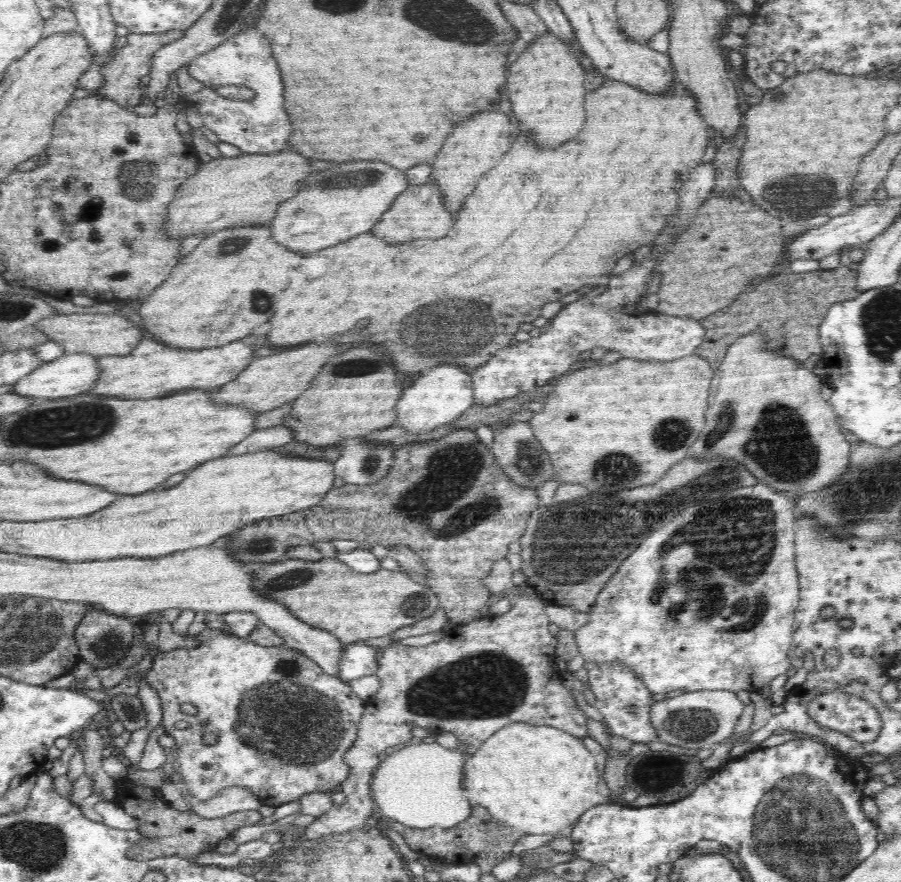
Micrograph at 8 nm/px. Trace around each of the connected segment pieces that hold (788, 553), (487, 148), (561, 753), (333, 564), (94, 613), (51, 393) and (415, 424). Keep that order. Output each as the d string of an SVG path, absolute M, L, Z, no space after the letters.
M762 482L754 486L735 488L717 499L692 505L677 514L667 525L651 532L630 554L630 558L618 567L616 574L608 580L608 584L598 592L594 604L589 610L590 620L582 628L574 630L579 653L584 660L592 660L596 664L622 663L630 667L636 677L644 681L644 685L652 694L665 694L672 690L682 689L684 692L695 690L728 690L734 693L739 690L749 692L761 690L766 684L780 674L786 674L792 665L788 652L793 644L792 622L794 612L798 608L798 572L796 572L796 547L794 546L797 518L792 510L792 501L779 491L775 491Z
M500 110L496 112L484 112L478 114L466 122L462 122L462 126L458 126L458 130L454 130L450 134L450 138L446 138L440 154L434 159L434 166L431 168L431 182L440 188L440 192L446 196L446 208L448 210L460 210L462 202L466 202L464 196L468 196L476 182L494 166L498 164L500 156L506 154L506 150L510 150L512 144L512 128L510 128L510 120L508 116L504 116Z
M511 722L498 729L498 732L491 734L486 742L482 742L482 746L478 748L478 752L474 752L464 763L462 788L464 788L466 798L470 800L470 804L473 807L474 804L480 804L480 806L488 810L488 813L493 819L502 822L503 825L510 826L512 829L516 828L524 834L552 834L556 836L569 825L575 824L578 818L581 818L582 814L590 808L610 803L609 797L601 796L600 792L598 792L598 782L600 780L601 777L597 770L596 758L594 758L594 754L590 750L585 748L582 738L576 737L562 729L554 728L553 726L534 726L530 725L530 723Z
M331 557L318 561L290 559L280 564L262 564L253 568L252 574L252 589L259 595L283 604L298 620L322 631L331 632L346 644L386 636L403 626L410 626L429 617L439 607L439 600L433 589L416 583L402 570L381 569L372 574L362 574Z
M96 608L84 614L80 624L76 626L74 638L76 638L81 660L92 667L108 670L115 663L119 663L125 655L125 651L132 646L134 627L126 617L106 613Z
M64 354L56 360L44 363L13 384L14 394L30 399L70 398L90 393L99 375L97 357L90 354Z
M452 364L440 365L424 372L412 386L402 391L402 396L396 403L396 424L410 434L422 434L456 420L473 405L474 392L470 370Z

